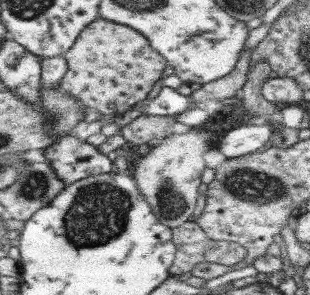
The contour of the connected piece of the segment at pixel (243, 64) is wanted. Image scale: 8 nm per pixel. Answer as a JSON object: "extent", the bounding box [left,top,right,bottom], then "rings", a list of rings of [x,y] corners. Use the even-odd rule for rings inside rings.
{"extent":[188,48,254,104],"rings":[[[254,48],[240,53],[234,68],[226,74],[226,76],[199,85],[199,87],[188,96],[190,103],[203,104],[206,99],[224,100],[240,94],[240,88],[242,84],[244,84],[246,73],[249,70],[249,54],[252,53],[252,50],[254,50]]]}

